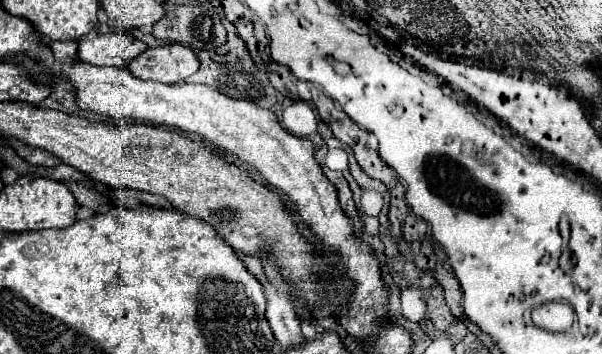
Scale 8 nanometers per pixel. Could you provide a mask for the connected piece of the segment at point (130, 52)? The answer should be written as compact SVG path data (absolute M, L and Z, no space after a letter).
M125 33L93 35L79 43L77 57L91 65L113 65L127 67L127 63L145 51L147 45Z

